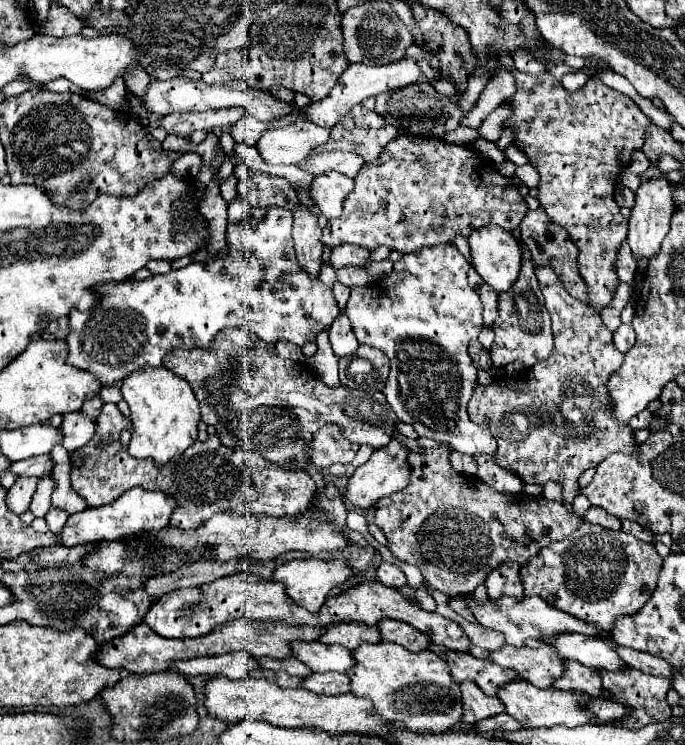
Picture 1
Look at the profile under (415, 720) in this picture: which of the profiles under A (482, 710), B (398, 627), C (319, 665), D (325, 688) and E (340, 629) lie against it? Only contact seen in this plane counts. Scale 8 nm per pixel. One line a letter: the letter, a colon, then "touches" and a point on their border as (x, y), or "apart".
A: touches (461, 703)
B: touches (404, 647)
C: touches (355, 662)
D: touches (350, 682)
E: touches (366, 642)

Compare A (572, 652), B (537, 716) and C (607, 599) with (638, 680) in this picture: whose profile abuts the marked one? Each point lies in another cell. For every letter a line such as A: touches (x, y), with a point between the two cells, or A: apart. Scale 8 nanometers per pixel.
A: touches (616, 669)
B: touches (622, 704)
C: apart

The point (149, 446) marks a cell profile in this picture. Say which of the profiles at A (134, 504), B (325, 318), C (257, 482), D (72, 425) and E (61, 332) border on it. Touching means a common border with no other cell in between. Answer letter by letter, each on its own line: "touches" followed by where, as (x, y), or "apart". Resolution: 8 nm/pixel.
A: apart
B: touches (138, 371)
C: touches (152, 459)
D: apart
E: apart

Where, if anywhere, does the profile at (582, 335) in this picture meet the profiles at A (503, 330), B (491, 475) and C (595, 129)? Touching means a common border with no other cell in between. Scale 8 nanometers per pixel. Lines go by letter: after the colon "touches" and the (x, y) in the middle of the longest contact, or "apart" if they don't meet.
A: touches (550, 319)
B: touches (508, 469)
C: touches (592, 308)

